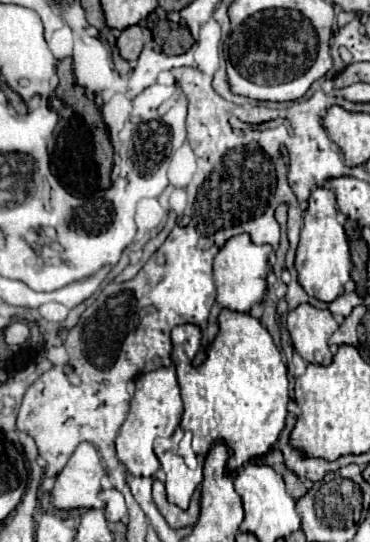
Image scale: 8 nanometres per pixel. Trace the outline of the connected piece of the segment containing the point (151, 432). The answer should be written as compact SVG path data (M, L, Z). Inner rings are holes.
M174 364L147 372L137 380L135 394L131 400L131 410L115 438L117 458L127 468L129 474L149 478L159 470L159 460L153 454L153 440L159 436L171 438L175 428L181 422L181 414L183 414L183 402L179 396L179 384L177 384Z

